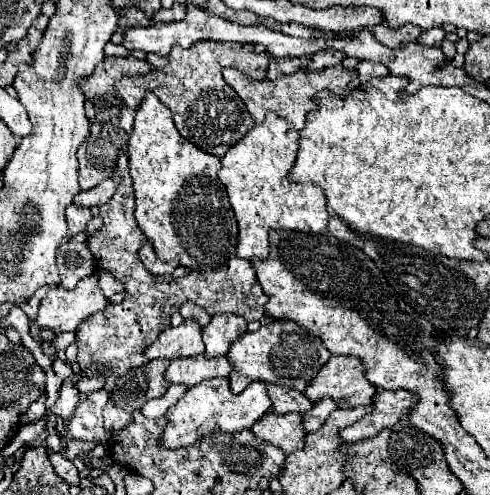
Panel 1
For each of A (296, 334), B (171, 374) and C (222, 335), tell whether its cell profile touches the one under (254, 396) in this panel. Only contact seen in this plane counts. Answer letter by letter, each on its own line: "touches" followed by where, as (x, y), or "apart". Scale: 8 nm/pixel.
A: touches (244, 388)
B: touches (207, 379)
C: apart

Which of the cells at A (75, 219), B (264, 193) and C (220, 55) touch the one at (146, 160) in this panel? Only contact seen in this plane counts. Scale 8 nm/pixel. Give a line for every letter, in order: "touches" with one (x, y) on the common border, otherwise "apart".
A: apart
B: touches (230, 205)
C: touches (174, 123)

